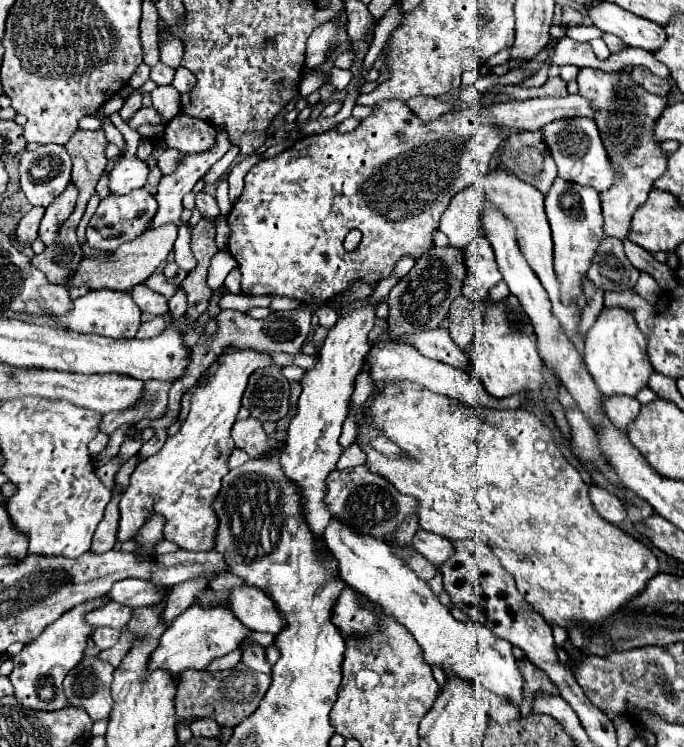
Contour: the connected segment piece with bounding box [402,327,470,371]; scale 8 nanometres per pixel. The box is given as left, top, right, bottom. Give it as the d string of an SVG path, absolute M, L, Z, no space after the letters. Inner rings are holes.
M438 327L438 329L430 329L430 331L420 331L414 335L404 335L402 343L408 343L412 347L416 347L422 355L442 361L446 365L454 365L454 367L462 367L464 371L468 371L470 367L470 357L466 351L462 351L448 335L446 327Z

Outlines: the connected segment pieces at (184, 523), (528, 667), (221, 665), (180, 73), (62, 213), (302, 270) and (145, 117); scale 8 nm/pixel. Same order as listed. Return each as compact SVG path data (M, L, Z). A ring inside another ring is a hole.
M230 347L220 355L216 373L192 395L190 413L180 431L168 437L160 453L142 461L130 475L130 485L120 501L120 527L116 535L120 543L134 539L146 519L160 513L166 519L164 539L176 543L180 549L214 549L218 515L214 513L212 503L222 487L222 477L230 471L228 457L234 449L230 431L236 423L248 377L256 369L270 365L272 355L266 351Z
M528 657L520 659L518 661L518 669L524 677L524 689L522 689L522 705L520 705L520 714L522 717L526 717L532 711L532 705L534 705L534 697L538 693L544 693L544 695L558 695L558 687L550 681L550 677L538 669Z
M240 647L236 649L236 651L232 651L230 655L224 655L224 657L216 657L208 667L206 667L206 671L210 671L210 673L214 673L214 671L226 671L226 669L234 669L236 667L236 663L240 661L240 655L242 655L242 651L240 651Z
M178 67L176 73L174 73L172 87L174 87L178 93L188 93L194 85L196 85L196 77L192 75L192 71L188 71L188 69L184 69L184 67Z
M70 183L70 187L66 187L66 191L58 197L58 201L54 201L46 213L44 213L44 219L40 223L40 239L46 247L50 247L60 231L60 227L64 225L64 221L72 215L74 207L76 207L76 191L74 191L74 185Z
M580 95L536 97L486 105L474 103L468 109L444 113L442 117L424 123L404 101L390 99L376 103L372 115L364 117L356 131L338 133L332 129L320 135L310 135L274 159L258 161L248 171L244 193L228 215L228 251L242 271L242 293L278 295L306 305L322 305L346 293L356 281L374 285L388 279L394 273L398 259L420 259L430 251L430 247L434 247L434 231L438 231L440 217L450 203L450 189L454 197L470 185L470 165L486 155L488 169L488 159L510 133L538 131L554 119L574 115L594 117L590 103L580 99ZM352 229L362 231L362 241L352 253L348 253L342 241Z
M142 107L134 119L130 121L130 127L132 129L138 129L138 125L144 125L144 123L150 123L150 125L164 125L166 121L160 117L160 113L154 109L154 107Z

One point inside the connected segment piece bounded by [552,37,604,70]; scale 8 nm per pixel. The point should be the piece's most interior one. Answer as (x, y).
(569, 52)

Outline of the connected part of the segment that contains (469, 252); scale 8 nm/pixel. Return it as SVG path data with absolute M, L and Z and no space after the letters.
M478 237L468 247L464 247L464 259L466 259L466 279L462 293L470 301L482 301L488 297L488 291L502 279L488 239Z

